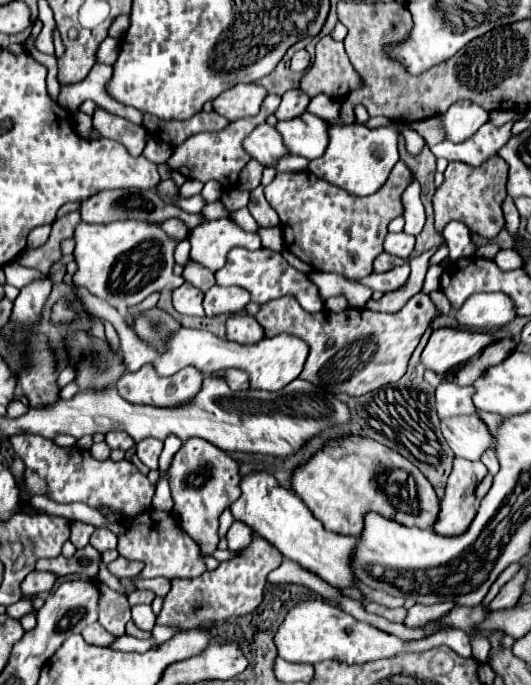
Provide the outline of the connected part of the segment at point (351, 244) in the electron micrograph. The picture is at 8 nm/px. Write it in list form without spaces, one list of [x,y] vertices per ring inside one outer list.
[[[399,161],[387,183],[369,197],[347,195],[343,189],[325,183],[309,171],[299,173],[277,173],[273,183],[265,187],[265,197],[269,205],[277,211],[281,219],[281,231],[285,247],[309,263],[315,271],[341,273],[353,281],[367,277],[373,269],[373,261],[383,253],[383,239],[387,235],[387,225],[403,215],[401,191],[413,181],[411,169]]]

